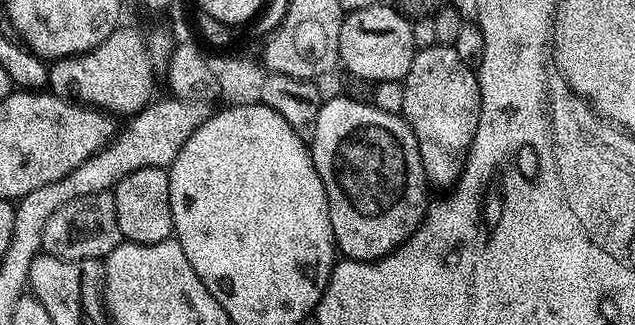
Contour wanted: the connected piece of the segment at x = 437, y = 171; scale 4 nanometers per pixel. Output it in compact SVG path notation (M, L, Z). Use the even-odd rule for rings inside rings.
M439 44L417 50L414 60L410 64L410 72L402 79L404 84L404 112L408 127L414 132L418 140L418 148L422 156L422 168L425 179L433 187L451 187L460 178L462 168L468 159L468 149L474 140L474 132L478 132L478 116L480 115L480 80L477 71L462 64L458 52L453 46Z

